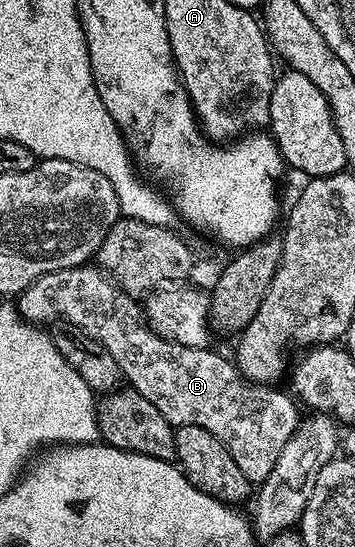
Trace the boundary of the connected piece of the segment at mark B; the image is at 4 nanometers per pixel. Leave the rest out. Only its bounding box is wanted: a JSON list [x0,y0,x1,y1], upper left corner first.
[16,263,300,483]

